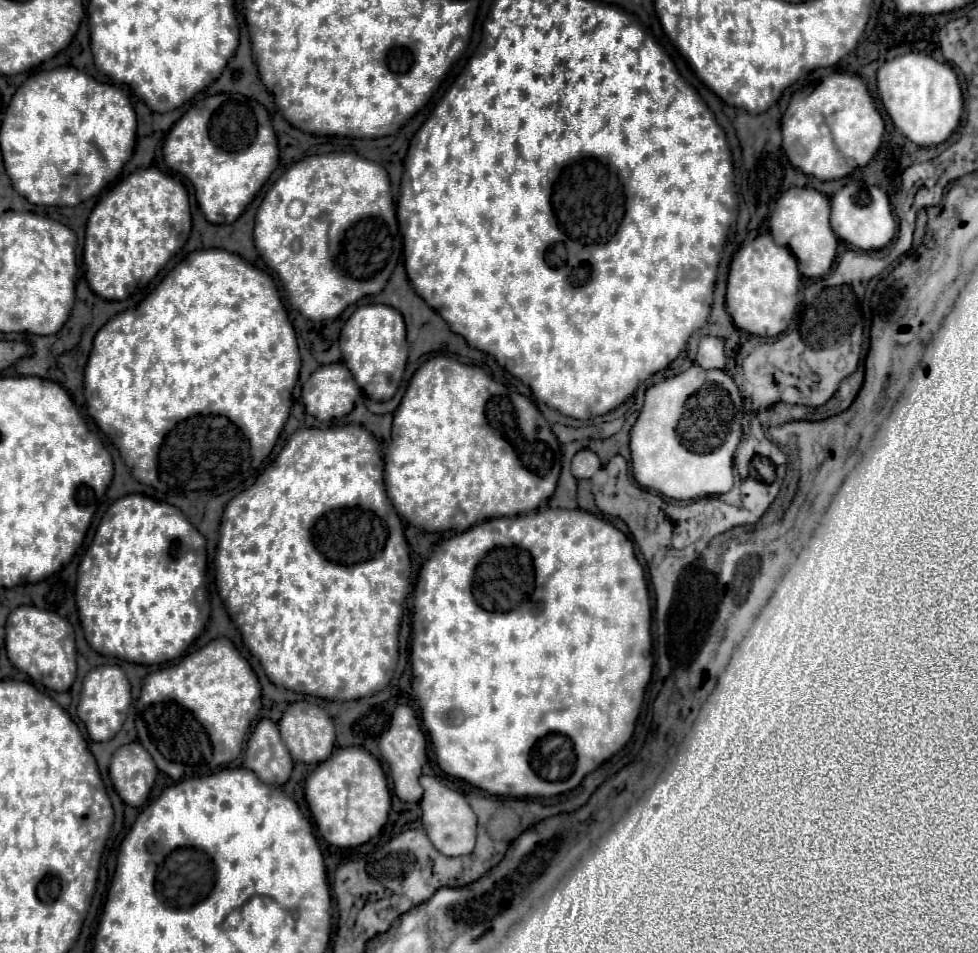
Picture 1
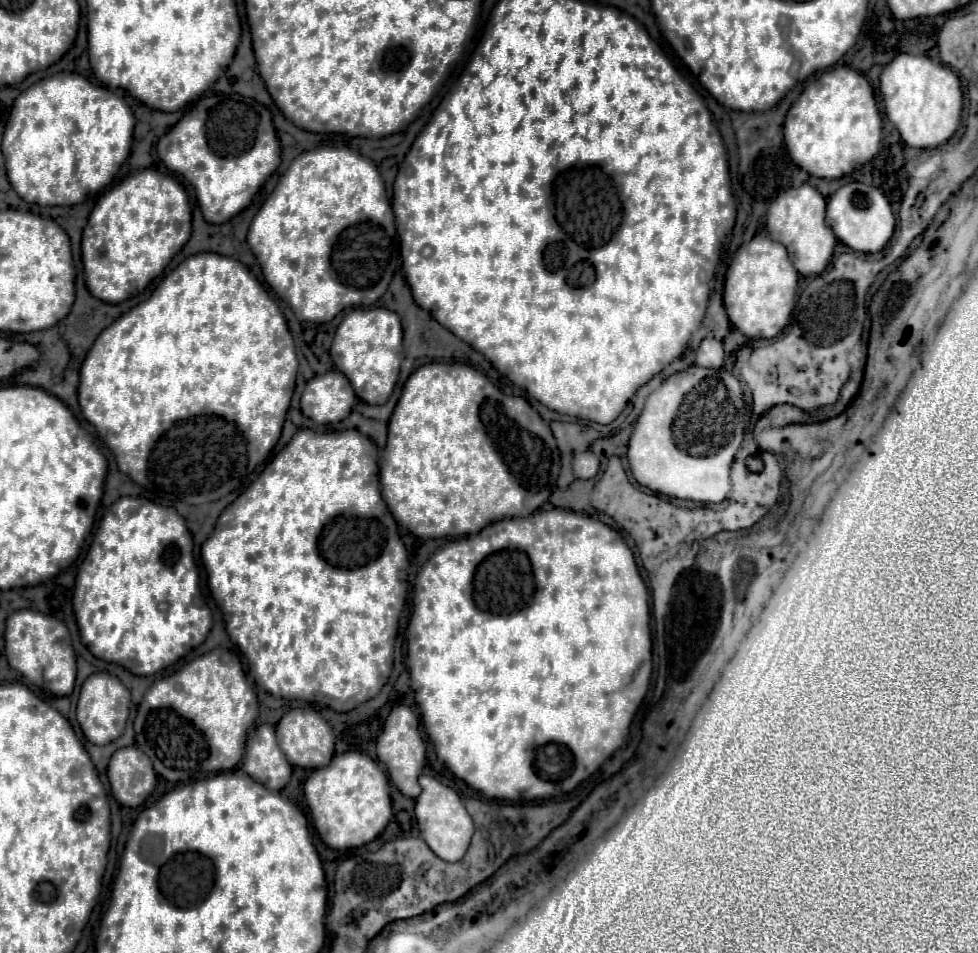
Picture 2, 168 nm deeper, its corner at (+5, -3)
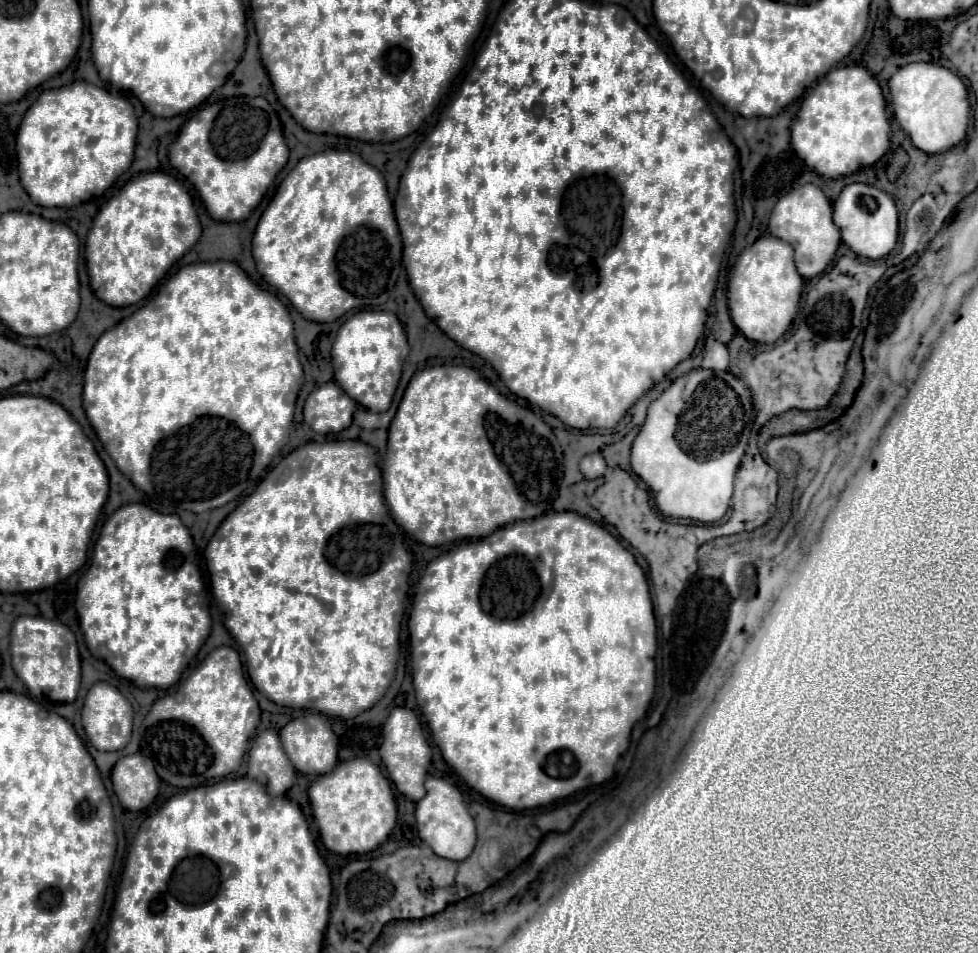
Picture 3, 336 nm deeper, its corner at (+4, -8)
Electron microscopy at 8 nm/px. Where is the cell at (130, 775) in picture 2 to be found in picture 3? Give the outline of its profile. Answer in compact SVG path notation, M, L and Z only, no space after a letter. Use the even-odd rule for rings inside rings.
M141 753L121 757L111 771L111 781L119 803L129 811L147 809L159 793L159 775L151 759Z

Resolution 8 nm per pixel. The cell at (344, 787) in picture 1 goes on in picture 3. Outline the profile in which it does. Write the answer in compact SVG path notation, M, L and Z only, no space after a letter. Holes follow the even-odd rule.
M355 757L349 761L339 763L331 773L321 775L311 787L309 787L309 801L311 801L311 809L313 809L313 817L315 823L319 827L321 833L321 841L323 845L339 855L349 855L349 853L371 853L373 849L377 849L393 831L395 823L397 823L397 805L395 805L395 797L393 797L393 789L389 779L381 773L379 765L375 765L373 761L365 759L365 757Z

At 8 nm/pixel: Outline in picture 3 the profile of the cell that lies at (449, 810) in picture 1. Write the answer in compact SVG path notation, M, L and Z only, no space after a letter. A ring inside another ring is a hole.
M427 777L425 789L427 795L417 803L415 809L419 837L443 859L451 859L451 861L467 859L475 845L475 823L467 811L463 795L455 785L447 783L441 777Z

